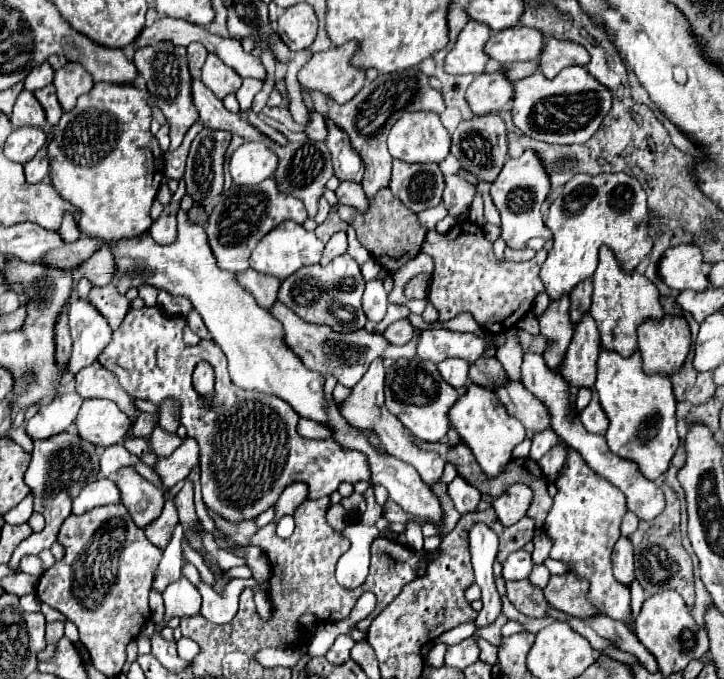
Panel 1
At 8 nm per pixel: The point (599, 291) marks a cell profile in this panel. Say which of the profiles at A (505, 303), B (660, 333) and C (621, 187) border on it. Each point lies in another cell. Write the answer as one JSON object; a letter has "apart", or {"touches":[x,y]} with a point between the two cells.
{"A":"apart","B":{"touches":[640,325]},"C":{"touches":[615,259]}}

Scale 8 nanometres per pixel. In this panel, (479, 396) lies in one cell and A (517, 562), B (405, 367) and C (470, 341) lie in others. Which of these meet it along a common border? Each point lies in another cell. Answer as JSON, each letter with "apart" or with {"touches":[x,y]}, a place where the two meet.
{"A":"apart","B":{"touches":[450,407]},"C":"apart"}

